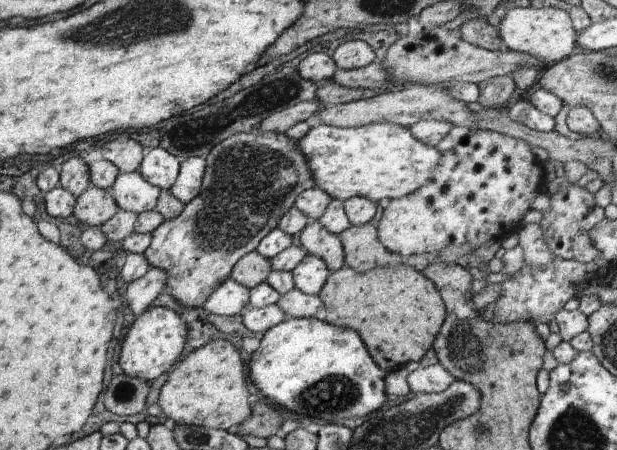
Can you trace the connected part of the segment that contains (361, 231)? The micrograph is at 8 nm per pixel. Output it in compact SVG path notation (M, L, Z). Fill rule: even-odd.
M370 223L361 226L350 224L338 235L344 250L345 266L362 273L377 266L388 267L401 263L401 255L383 248L377 231Z

